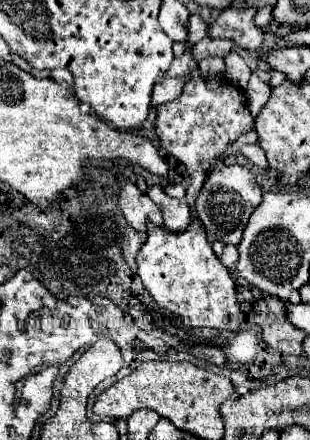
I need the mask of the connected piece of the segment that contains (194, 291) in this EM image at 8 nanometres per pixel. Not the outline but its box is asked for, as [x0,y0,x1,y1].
[136,215,240,331]

